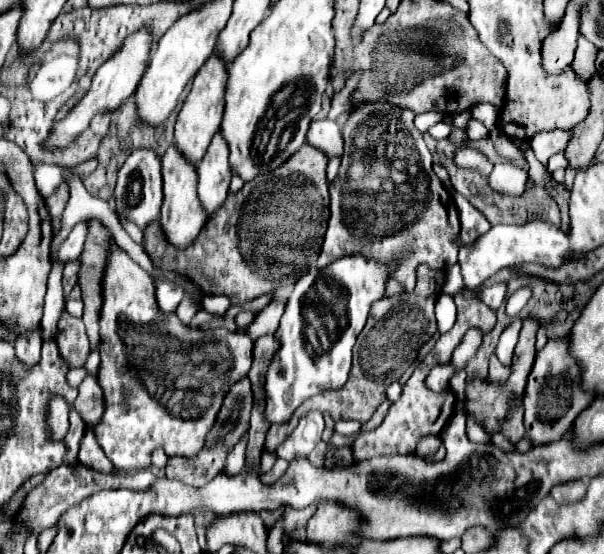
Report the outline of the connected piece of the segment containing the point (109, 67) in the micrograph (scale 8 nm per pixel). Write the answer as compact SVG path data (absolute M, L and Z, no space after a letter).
M143 26L139 30L135 30L133 34L129 34L121 48L103 64L99 66L95 78L93 78L93 86L91 90L81 98L81 102L63 118L55 124L55 130L53 134L49 136L49 140L45 142L47 148L55 150L55 148L63 148L67 146L75 136L79 136L83 130L89 128L89 122L91 118L97 114L97 112L111 112L119 106L123 106L137 90L141 78L143 78L143 72L145 72L145 66L149 62L149 56L151 56L151 50L153 50L153 34L151 34L151 28L149 26Z

